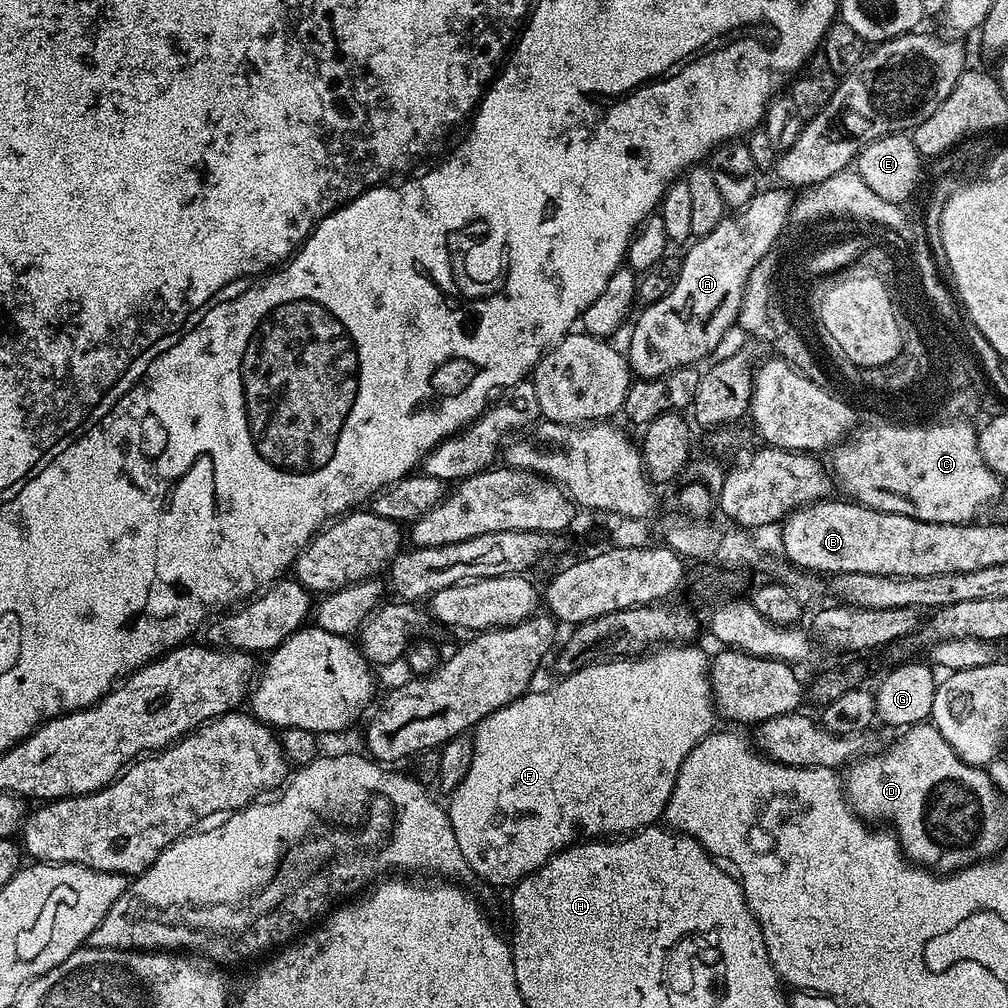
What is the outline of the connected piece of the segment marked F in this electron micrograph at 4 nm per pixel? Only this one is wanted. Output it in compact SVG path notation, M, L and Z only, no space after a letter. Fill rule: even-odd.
M691 643L660 646L651 654L613 658L599 664L591 664L574 674L557 679L557 684L545 692L528 691L526 695L510 702L510 706L494 710L494 714L490 714L476 725L470 770L455 792L451 793L449 800L452 801L447 801L446 811L454 826L454 838L458 838L458 850L462 850L462 858L466 858L473 873L476 871L488 883L485 885L515 886L523 876L536 872L550 857L557 856L571 844L589 838L619 838L625 834L639 832L642 828L651 828L663 817L670 802L670 794L674 790L674 782L678 778L678 770L682 762L686 762L686 754L690 754L690 750L694 750L698 741L713 731L715 724L712 723L718 720L712 699L709 653L692 647L696 646Z

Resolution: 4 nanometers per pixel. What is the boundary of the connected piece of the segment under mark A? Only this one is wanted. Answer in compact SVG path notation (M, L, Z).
M775 186L757 191L756 197L745 208L725 215L725 218L710 234L695 241L693 248L680 260L680 276L674 282L670 294L658 302L639 309L632 328L632 337L628 340L626 355L629 365L637 377L665 376L679 368L699 365L699 360L707 361L712 351L724 340L724 335L739 321L740 307L744 297L744 287L750 278L754 266L768 251L777 247L776 239L785 235L788 227L788 215L791 213L794 196L787 187Z

